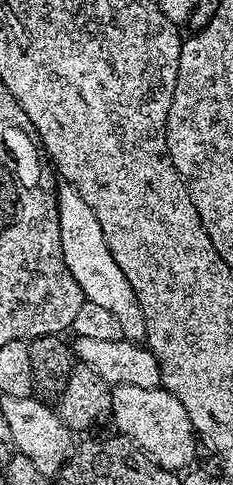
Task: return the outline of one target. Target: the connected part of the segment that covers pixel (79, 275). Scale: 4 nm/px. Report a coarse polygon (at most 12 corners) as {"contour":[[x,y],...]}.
{"contour":[[56,189],[63,262],[86,300],[145,339],[143,310],[91,208]]}

